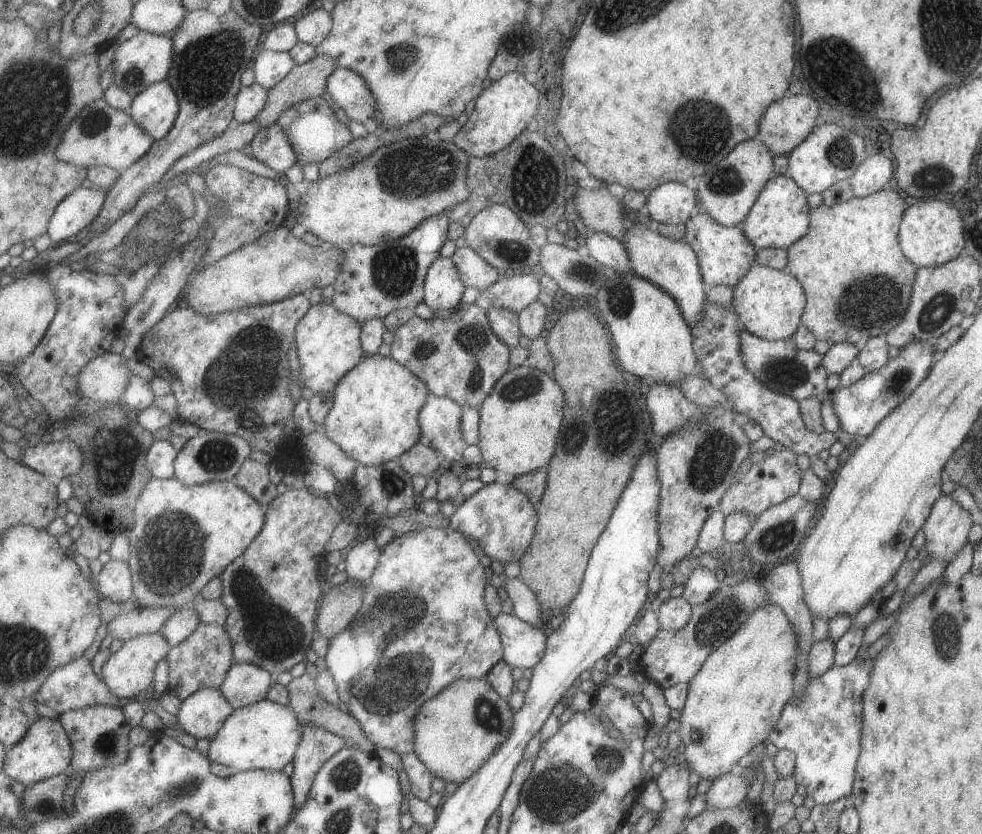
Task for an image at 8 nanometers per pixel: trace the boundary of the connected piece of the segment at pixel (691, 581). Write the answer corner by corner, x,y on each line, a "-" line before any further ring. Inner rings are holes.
698,567
689,574
689,578
682,585
681,597
690,605
696,606
706,602
709,596
721,587
715,574
707,568

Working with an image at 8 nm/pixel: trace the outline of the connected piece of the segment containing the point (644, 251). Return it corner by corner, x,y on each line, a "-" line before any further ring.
627,224
621,242
629,257
632,272
665,291
677,303
689,329
697,326
701,320
702,306
706,303
706,286
693,249
683,240
660,236
656,231
652,232
647,226
639,224

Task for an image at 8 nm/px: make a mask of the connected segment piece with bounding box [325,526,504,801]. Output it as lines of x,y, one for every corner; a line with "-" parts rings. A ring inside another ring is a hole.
449,526
446,528
434,527
414,527
402,534
398,534
391,543
389,543
381,556
380,564
377,566
376,572
373,574
372,580
365,586
364,604
361,606
361,611
354,622
338,636
329,640
328,653
326,654
326,662
328,665
329,674
334,678
338,687
338,695
340,701
346,704
350,712
357,718
357,721
362,725
365,734
376,747
385,747
397,753
403,761
404,770
410,777
412,783
411,792
421,798
427,800
433,793
433,777
429,768
420,760
416,754
416,732
415,720
417,714
424,707
425,702
432,700
439,692
445,691
453,682
465,679
486,678
493,666
504,661
504,645
500,630
496,626
496,620
490,615
487,616
487,606
485,606
485,588
487,588
487,576
485,576
485,566
479,560
477,552
473,550
473,546
469,544
467,536
457,530
453,530

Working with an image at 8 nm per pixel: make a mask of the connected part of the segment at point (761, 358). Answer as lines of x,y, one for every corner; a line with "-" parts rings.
744,329
739,332
739,350
741,360
756,380
765,384
765,388
783,396
789,396
798,402
808,397
821,397
827,392
826,379
828,373
822,366
822,356
813,350
797,350
792,338
786,340
767,341
758,338

